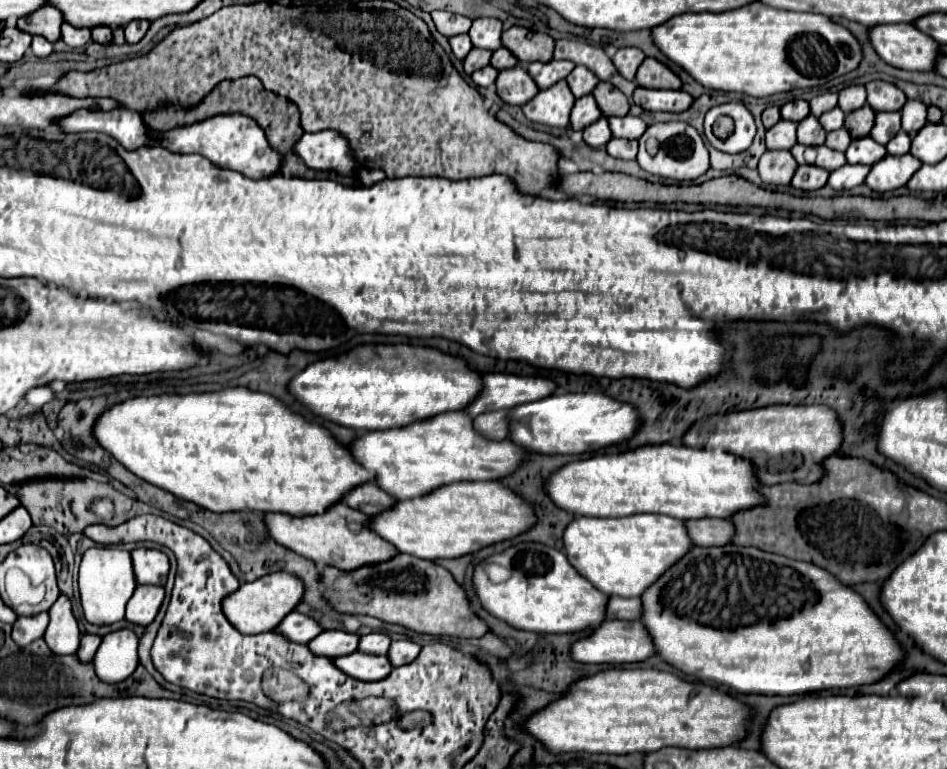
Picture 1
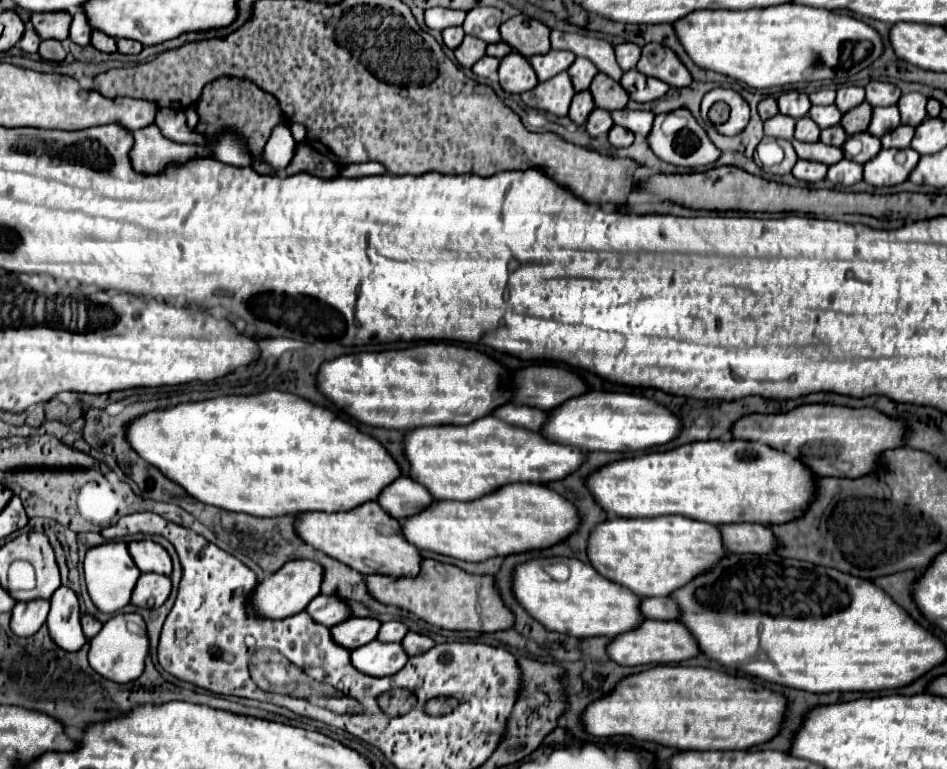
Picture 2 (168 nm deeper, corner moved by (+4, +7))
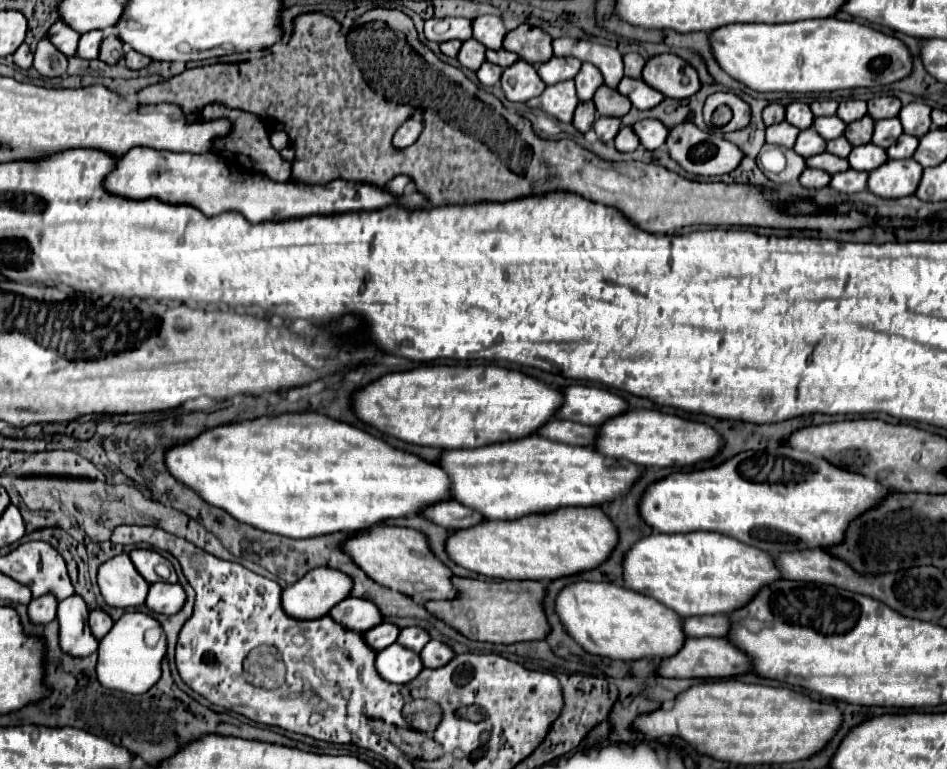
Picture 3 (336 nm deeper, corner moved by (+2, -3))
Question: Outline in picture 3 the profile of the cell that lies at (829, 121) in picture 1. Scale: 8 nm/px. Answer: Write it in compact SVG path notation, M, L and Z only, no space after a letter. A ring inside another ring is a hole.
M833 115L833 117L815 117L815 121L813 121L813 129L815 129L823 139L827 139L827 141L841 137L843 131L845 131L845 127L847 127L847 125L845 125L837 115Z

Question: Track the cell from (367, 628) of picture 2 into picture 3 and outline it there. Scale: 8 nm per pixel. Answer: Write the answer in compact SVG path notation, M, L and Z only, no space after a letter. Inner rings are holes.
M381 623L381 625L365 631L365 639L367 639L367 643L373 649L381 651L381 649L393 645L397 641L399 633L401 633L401 629L397 625L393 625L393 623Z

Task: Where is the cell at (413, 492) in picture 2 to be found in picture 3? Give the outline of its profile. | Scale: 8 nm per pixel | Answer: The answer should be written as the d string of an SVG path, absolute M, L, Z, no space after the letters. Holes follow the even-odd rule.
M455 499L437 503L429 509L425 509L423 517L427 517L429 521L433 521L449 531L469 529L483 521L483 515L477 515L477 511L469 511L469 507L461 507L461 503L457 503Z

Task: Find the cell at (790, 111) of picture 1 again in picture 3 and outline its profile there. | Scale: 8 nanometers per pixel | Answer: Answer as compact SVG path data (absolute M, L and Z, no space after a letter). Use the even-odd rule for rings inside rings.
M791 103L791 105L787 107L787 121L789 121L791 125L799 127L799 129L811 127L813 119L815 119L815 117L813 117L809 105L805 105L805 103Z

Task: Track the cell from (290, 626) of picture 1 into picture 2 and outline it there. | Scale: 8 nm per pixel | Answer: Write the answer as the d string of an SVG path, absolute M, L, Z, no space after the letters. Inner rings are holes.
M317 595L309 605L307 605L307 615L321 625L333 627L345 619L349 619L349 607L343 603L339 597L325 597Z

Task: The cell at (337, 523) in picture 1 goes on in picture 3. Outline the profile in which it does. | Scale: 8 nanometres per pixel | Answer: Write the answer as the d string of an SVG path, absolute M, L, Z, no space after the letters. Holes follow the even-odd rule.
M375 525L367 533L359 533L357 537L349 539L343 549L375 583L415 597L421 603L437 599L455 599L457 595L457 589L451 583L451 569L433 555L433 551L429 549L429 539L423 531Z

